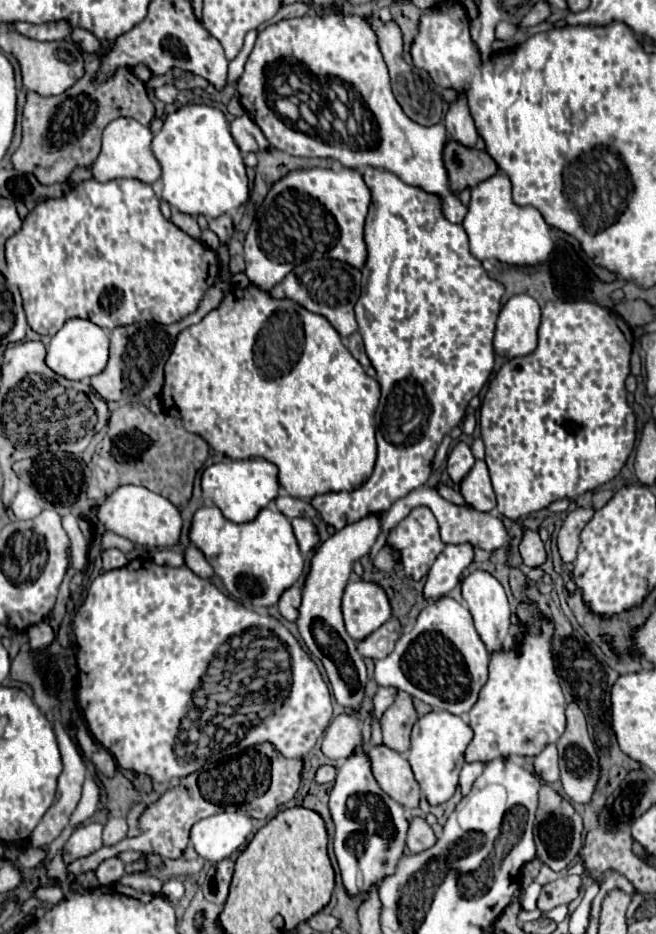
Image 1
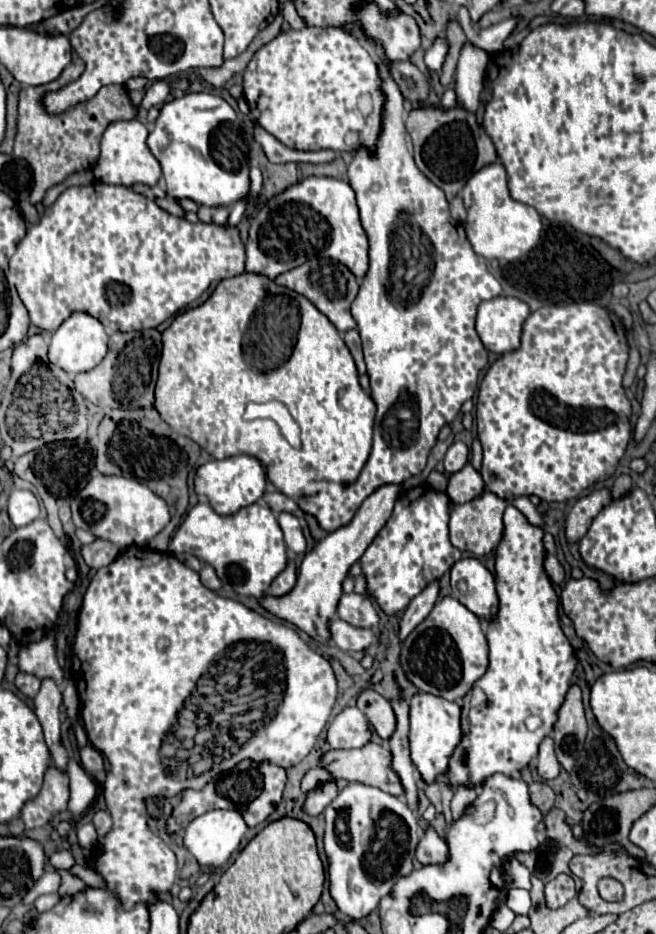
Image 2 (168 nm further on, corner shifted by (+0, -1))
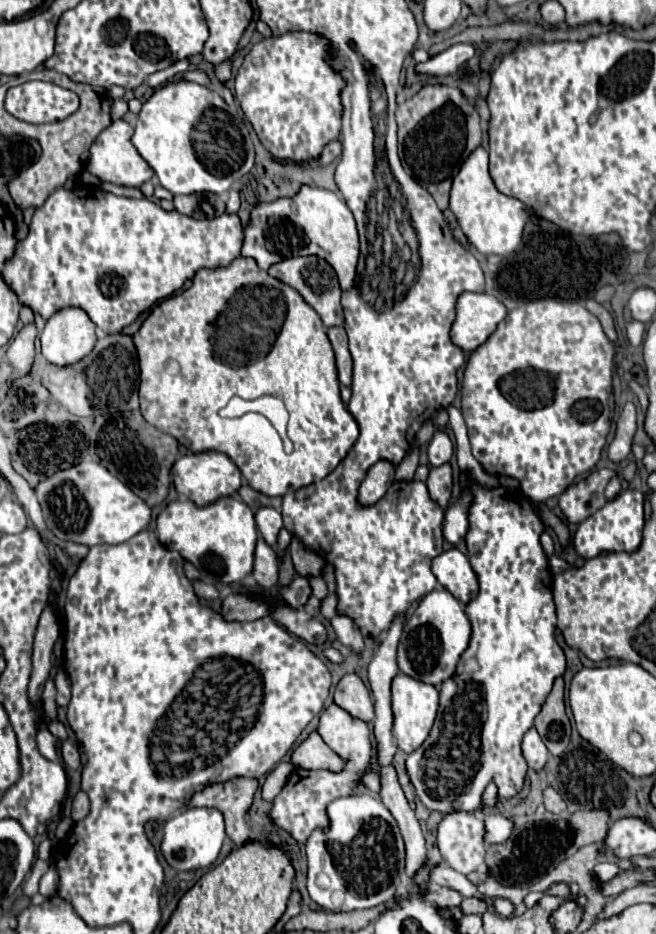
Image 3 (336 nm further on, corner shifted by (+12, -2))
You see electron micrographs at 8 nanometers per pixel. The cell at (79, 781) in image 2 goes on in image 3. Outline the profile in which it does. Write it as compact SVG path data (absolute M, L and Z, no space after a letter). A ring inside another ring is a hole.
M45 728L37 732L37 746L39 752L47 758L47 760L57 760L57 750L55 750L55 736Z

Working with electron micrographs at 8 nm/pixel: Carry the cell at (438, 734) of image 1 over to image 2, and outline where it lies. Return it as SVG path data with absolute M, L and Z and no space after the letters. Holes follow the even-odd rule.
M417 693L409 701L409 709L411 709L411 729L409 729L411 759L419 769L421 777L427 783L431 783L447 771L447 761L461 739L461 721L459 721L461 707L455 701L447 701L431 693Z

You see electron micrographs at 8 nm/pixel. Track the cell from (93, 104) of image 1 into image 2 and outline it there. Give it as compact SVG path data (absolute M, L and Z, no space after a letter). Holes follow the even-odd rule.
M79 57L73 59L63 73L51 81L51 85L25 85L19 93L19 109L17 109L17 135L15 135L15 151L19 151L21 159L27 159L33 167L35 185L31 189L31 203L39 203L45 197L45 191L53 185L59 185L65 181L67 175L81 171L81 169L93 169L97 157L99 157L99 143L101 135L113 121L119 119L135 119L137 107L127 97L125 85L105 85L97 91L97 95L85 103L75 105L71 111L61 115L49 115L43 105L41 97L47 91L57 91L63 85L75 81L83 73L83 61Z

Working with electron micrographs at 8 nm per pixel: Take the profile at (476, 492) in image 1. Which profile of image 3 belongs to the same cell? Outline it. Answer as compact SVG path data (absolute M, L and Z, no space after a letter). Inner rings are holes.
M443 464L439 468L431 468L429 478L427 478L427 488L431 498L441 506L447 508L449 500L451 500L451 492L453 492L453 472L451 472L451 464Z

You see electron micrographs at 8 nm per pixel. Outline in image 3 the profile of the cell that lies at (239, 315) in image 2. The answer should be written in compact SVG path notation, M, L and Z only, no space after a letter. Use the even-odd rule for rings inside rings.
M235 258L235 262L231 262L231 266L219 268L219 270L199 270L199 274L195 274L193 278L193 286L177 296L171 296L167 300L163 300L161 304L157 304L149 316L145 318L143 326L139 328L137 334L133 334L135 346L137 346L137 354L139 354L139 368L141 368L141 386L139 386L139 400L141 400L141 414L143 418L155 426L157 430L171 434L173 438L179 440L179 444L183 444L187 450L191 452L207 452L207 450L215 450L221 454L231 456L231 460L239 466L243 478L249 482L251 488L259 490L261 494L267 496L285 496L287 492L299 490L303 486L309 486L317 480L327 478L337 466L339 462L347 456L347 452L351 450L351 446L355 444L357 436L359 436L359 426L355 422L355 418L351 416L351 412L347 410L347 406L341 400L339 394L339 378L337 378L337 366L335 366L335 354L331 348L331 342L323 330L321 318L319 314L301 298L301 294L297 290L293 290L291 286L271 278L265 270L259 270L257 262L253 258ZM247 340L247 342L245 342ZM275 348L275 356L269 356L269 352ZM235 358L245 358L245 360L235 360ZM173 362L177 362L179 366L173 366ZM233 396L241 396L245 400L255 400L259 396L277 396L285 402L287 410L289 410L289 424L287 424L287 432L291 442L295 444L295 452L287 454L283 450L283 442L277 442L275 438L271 438L273 442L261 442L261 434L251 434L247 436L247 426L245 426L245 418L237 418L237 420L229 420L229 418L221 418L219 410L227 406L227 402Z

